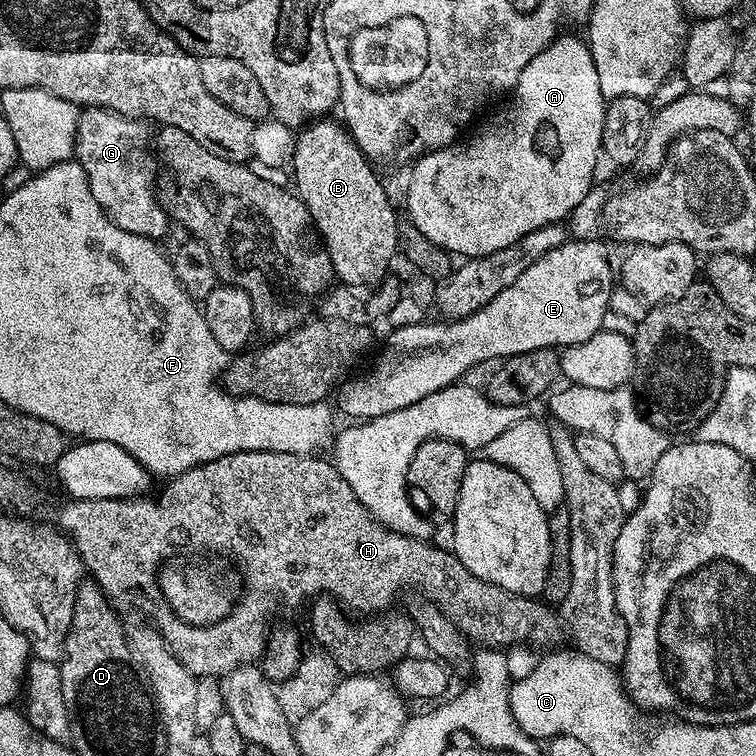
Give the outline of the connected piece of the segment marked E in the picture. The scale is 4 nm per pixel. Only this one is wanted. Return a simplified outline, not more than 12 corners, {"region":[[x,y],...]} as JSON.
{"region":[[567,239],[448,324],[393,327],[335,407],[414,406],[483,360],[602,329],[614,264]]}

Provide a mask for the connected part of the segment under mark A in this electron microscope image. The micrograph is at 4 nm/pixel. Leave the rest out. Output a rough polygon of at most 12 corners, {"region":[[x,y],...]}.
{"region":[[557,36],[469,144],[425,151],[407,219],[460,258],[567,221],[606,101]]}

